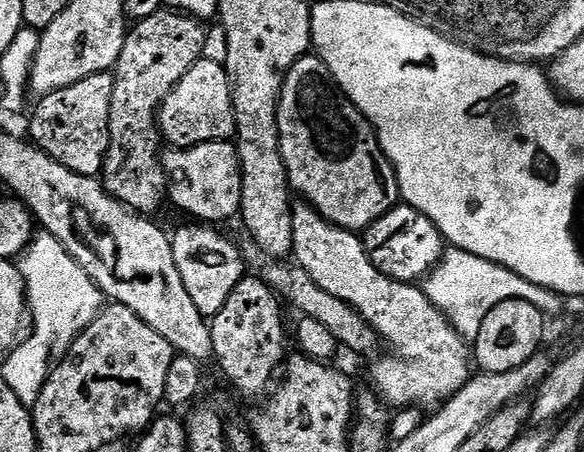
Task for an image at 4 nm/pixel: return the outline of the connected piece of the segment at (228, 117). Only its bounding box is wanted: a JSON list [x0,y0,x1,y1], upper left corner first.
[157,59,235,148]

